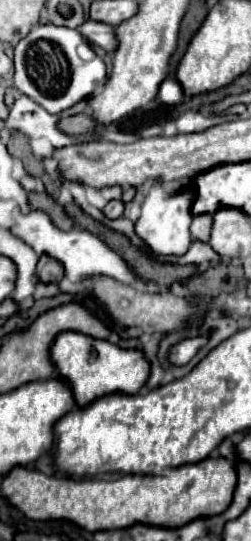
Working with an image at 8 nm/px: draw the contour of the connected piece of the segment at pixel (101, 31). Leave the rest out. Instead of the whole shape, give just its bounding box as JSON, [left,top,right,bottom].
[79,19,117,51]

